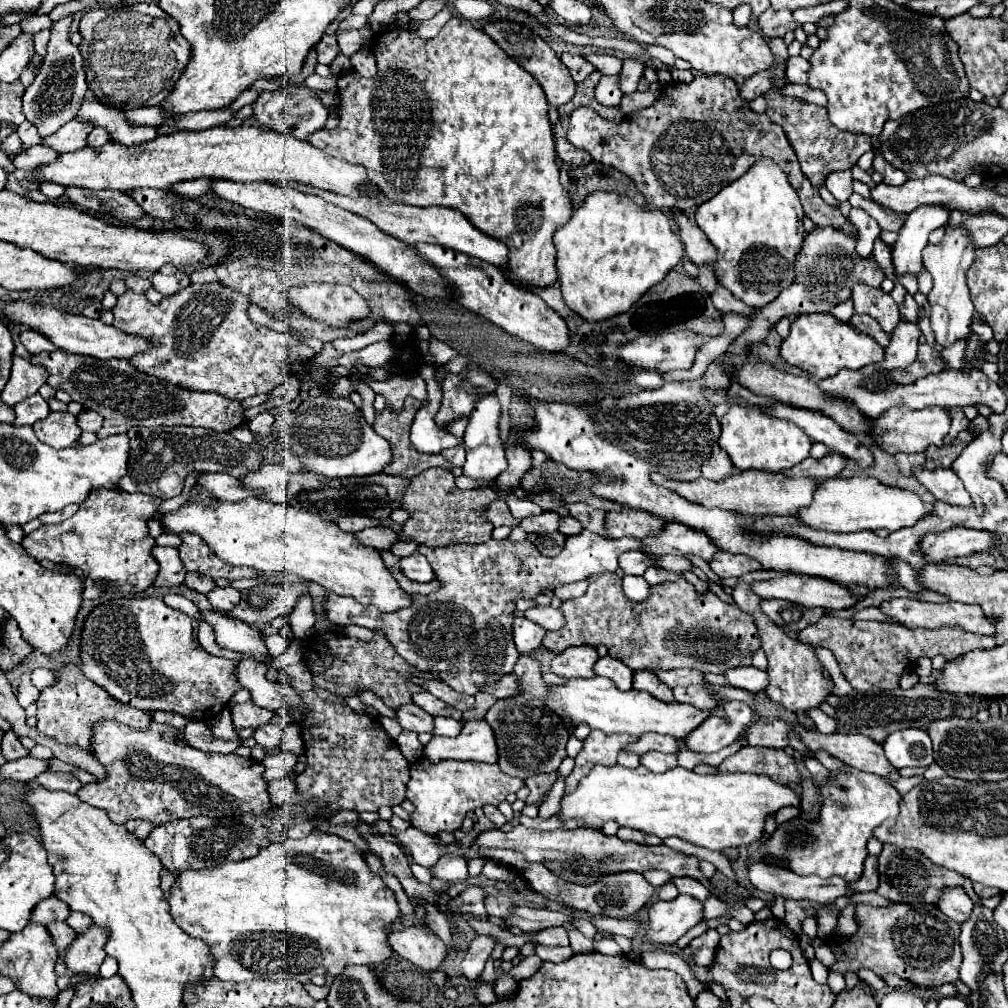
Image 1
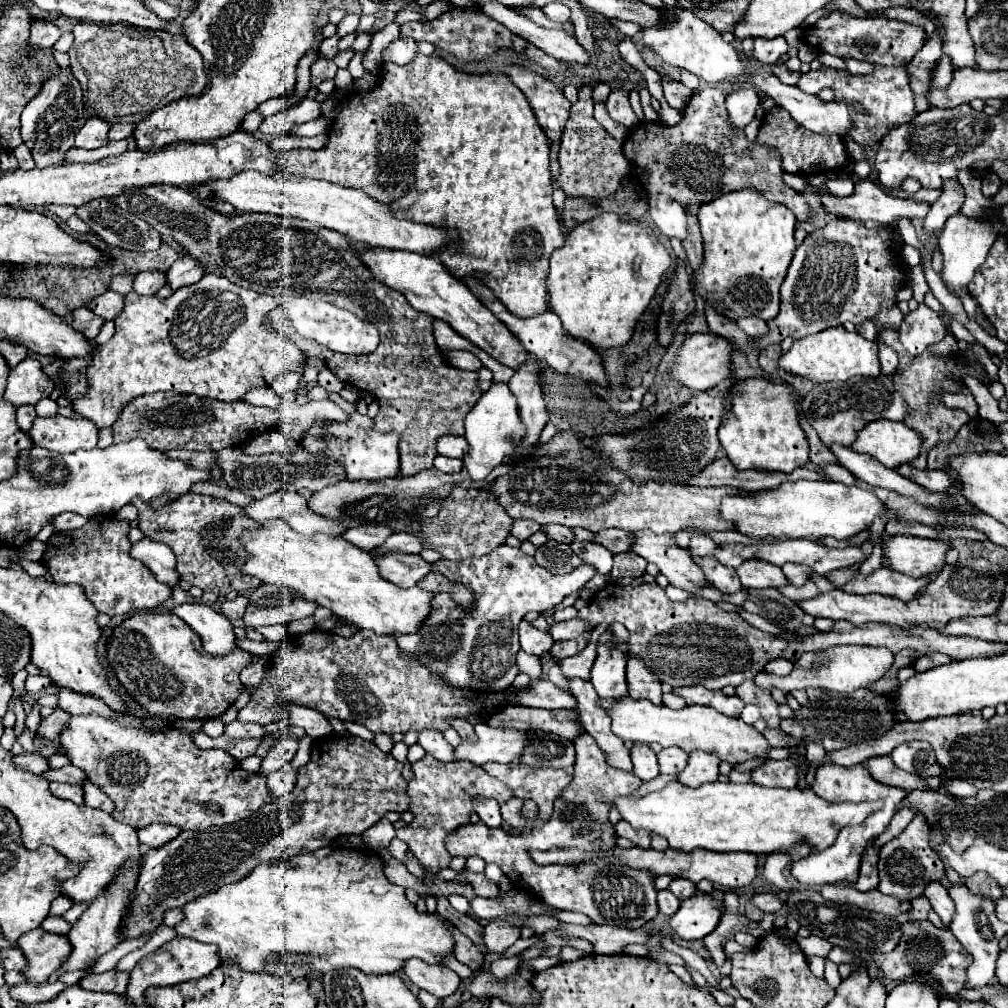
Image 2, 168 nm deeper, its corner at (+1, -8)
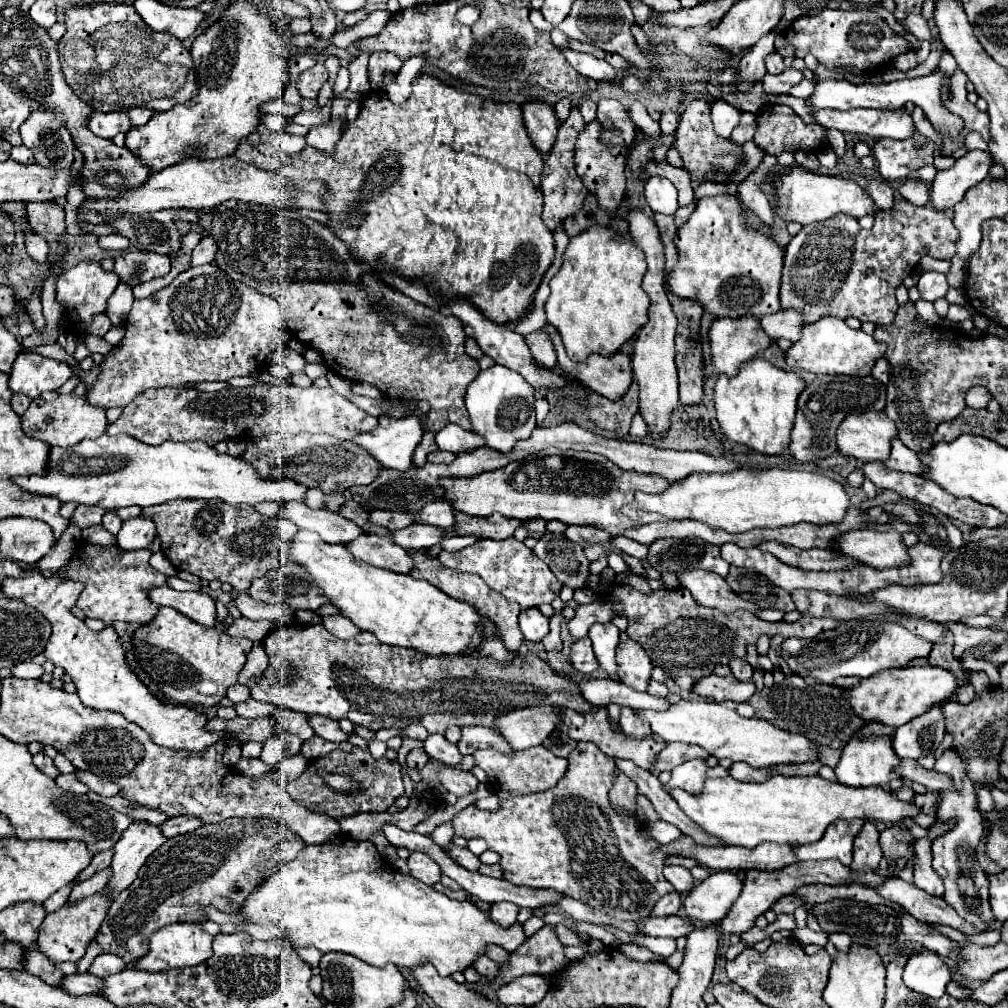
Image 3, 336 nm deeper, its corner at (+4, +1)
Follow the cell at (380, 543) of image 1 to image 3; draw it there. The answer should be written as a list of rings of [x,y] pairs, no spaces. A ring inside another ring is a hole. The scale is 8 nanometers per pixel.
[[[413,523],[405,529],[399,529],[391,531],[393,541],[399,543],[401,547],[407,547],[407,549],[429,549],[433,545],[439,543],[441,535],[443,535],[445,529],[441,527],[433,527],[433,525],[421,525],[421,523]]]

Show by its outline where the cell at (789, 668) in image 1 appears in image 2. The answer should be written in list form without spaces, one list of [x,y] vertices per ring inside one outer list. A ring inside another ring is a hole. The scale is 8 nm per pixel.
[[[692,556],[692,560],[704,570],[706,580],[718,588],[724,594],[734,594],[742,588],[742,584],[738,582],[738,574],[734,568],[728,568],[724,564],[720,564],[716,558],[712,556]]]

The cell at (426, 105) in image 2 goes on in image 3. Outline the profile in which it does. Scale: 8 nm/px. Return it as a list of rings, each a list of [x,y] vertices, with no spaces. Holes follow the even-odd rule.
[[[419,75],[413,83],[413,93],[411,97],[397,105],[393,103],[389,97],[385,97],[383,91],[375,91],[371,95],[367,95],[361,101],[361,113],[357,115],[357,119],[347,121],[343,125],[343,133],[339,143],[335,145],[335,151],[331,155],[327,153],[319,153],[317,149],[311,149],[309,145],[305,145],[303,151],[295,153],[295,155],[285,155],[285,153],[271,153],[265,155],[261,153],[255,145],[247,143],[245,139],[239,143],[239,149],[235,151],[235,157],[247,163],[253,163],[257,167],[263,169],[271,169],[277,171],[281,177],[285,179],[323,179],[327,183],[327,187],[331,189],[331,197],[327,197],[327,213],[331,217],[329,227],[333,229],[333,233],[343,239],[351,253],[361,259],[367,267],[387,267],[395,273],[399,273],[405,279],[413,279],[413,281],[425,281],[431,279],[433,287],[439,289],[439,293],[443,293],[443,297],[467,297],[471,299],[475,305],[479,305],[479,309],[483,309],[483,313],[493,319],[495,323],[515,323],[521,319],[521,315],[527,313],[527,309],[533,303],[533,295],[543,279],[543,275],[547,273],[547,269],[553,263],[555,257],[555,241],[553,241],[553,233],[547,229],[547,225],[541,219],[541,209],[543,209],[543,193],[539,189],[539,181],[541,181],[541,173],[543,173],[543,165],[545,165],[545,157],[539,153],[539,149],[535,149],[525,125],[523,125],[523,113],[521,107],[513,101],[509,103],[501,103],[501,101],[493,101],[493,99],[485,99],[481,95],[475,93],[467,93],[459,87],[447,85],[441,79],[433,77],[433,75]]]

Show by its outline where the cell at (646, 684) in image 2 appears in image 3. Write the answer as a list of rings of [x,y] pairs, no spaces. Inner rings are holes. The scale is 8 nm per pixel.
[[[635,641],[619,643],[617,647],[617,665],[619,665],[619,679],[635,689],[635,691],[647,691],[651,681],[653,663],[643,651],[643,647]]]

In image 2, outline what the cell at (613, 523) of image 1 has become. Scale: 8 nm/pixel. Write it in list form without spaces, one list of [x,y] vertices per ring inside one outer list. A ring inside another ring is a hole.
[[[636,532],[638,542],[634,544],[634,552],[642,556],[646,562],[652,562],[660,568],[660,572],[670,580],[672,586],[682,588],[690,594],[696,594],[700,588],[706,588],[706,578],[702,568],[694,564],[688,550],[674,546],[672,534],[650,534]]]

